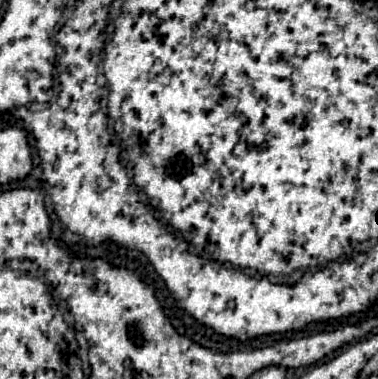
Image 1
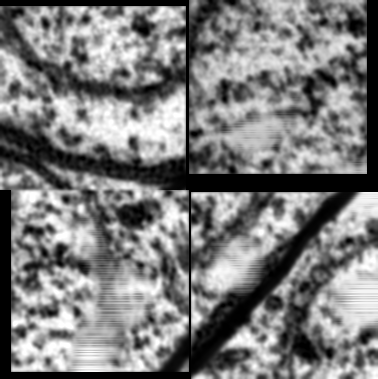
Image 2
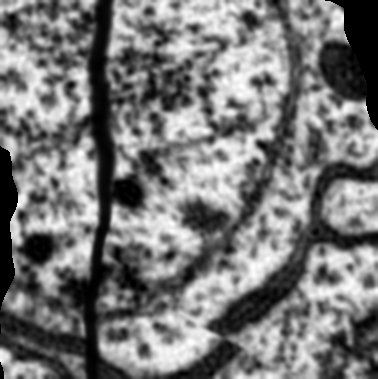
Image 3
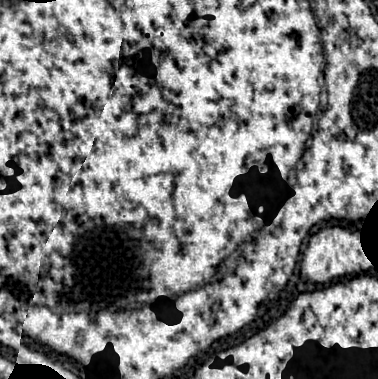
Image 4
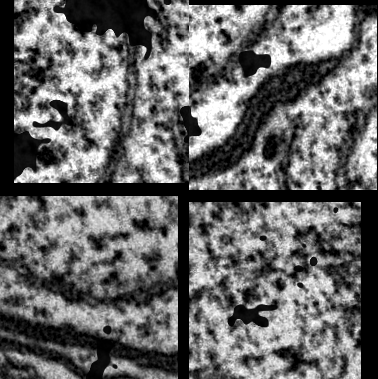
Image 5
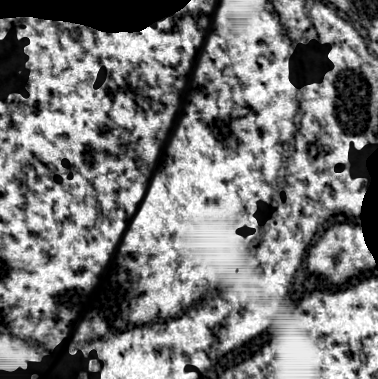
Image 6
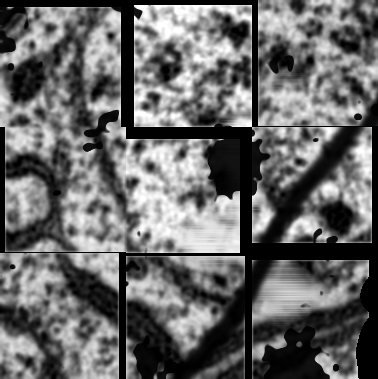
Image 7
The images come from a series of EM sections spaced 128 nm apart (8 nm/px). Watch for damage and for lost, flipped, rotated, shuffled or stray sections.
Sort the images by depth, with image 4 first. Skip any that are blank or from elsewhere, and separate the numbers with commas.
4, 6, 3, 7, 5, 1, 2

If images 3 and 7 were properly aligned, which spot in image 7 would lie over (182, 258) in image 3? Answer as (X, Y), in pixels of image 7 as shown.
(185, 278)

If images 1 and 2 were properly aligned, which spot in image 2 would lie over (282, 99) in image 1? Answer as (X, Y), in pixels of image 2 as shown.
(297, 98)

